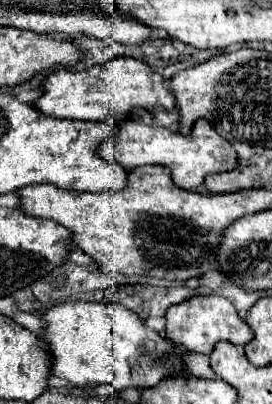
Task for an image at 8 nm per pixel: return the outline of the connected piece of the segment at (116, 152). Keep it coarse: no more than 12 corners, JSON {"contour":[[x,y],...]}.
{"contour":[[147,110],[101,144],[133,170],[167,166],[183,190],[239,164],[235,146],[207,120],[183,136]]}

